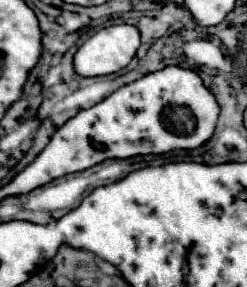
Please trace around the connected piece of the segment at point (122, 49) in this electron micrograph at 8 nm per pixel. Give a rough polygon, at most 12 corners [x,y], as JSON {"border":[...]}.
{"border":[[134,25],[96,31],[74,55],[82,77],[116,73],[140,47]]}

